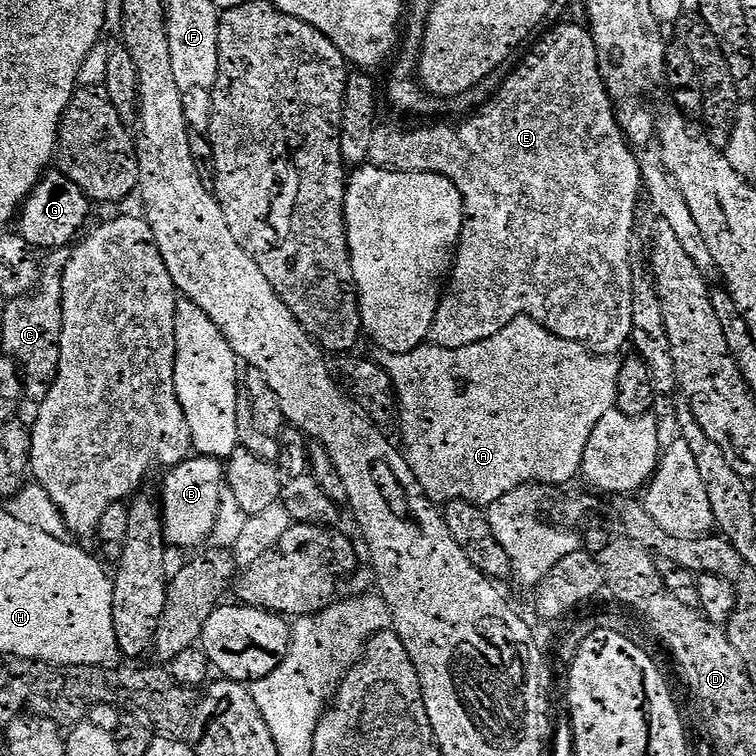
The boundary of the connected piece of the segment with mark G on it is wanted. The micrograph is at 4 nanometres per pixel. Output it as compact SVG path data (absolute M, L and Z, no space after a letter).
M50 170L41 176L21 205L16 230L33 249L60 248L66 245L83 226L90 207L91 201L80 187L74 186L58 170Z

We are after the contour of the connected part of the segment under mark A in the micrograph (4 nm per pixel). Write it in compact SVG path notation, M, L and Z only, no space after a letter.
M529 316L514 318L505 328L501 328L498 334L482 342L474 342L470 346L461 348L421 346L409 352L388 354L383 358L385 360L382 360L382 367L392 385L398 412L400 408L400 420L404 423L404 436L408 439L408 452L406 451L408 468L419 484L420 491L433 502L461 500L487 506L502 498L502 494L521 488L523 484L549 486L548 484L570 483L572 479L577 479L580 457L584 455L588 435L594 430L598 418L602 418L602 414L613 411L616 403L616 378L619 370L617 361L612 356L594 356L582 345L550 334L550 330L546 330Z

